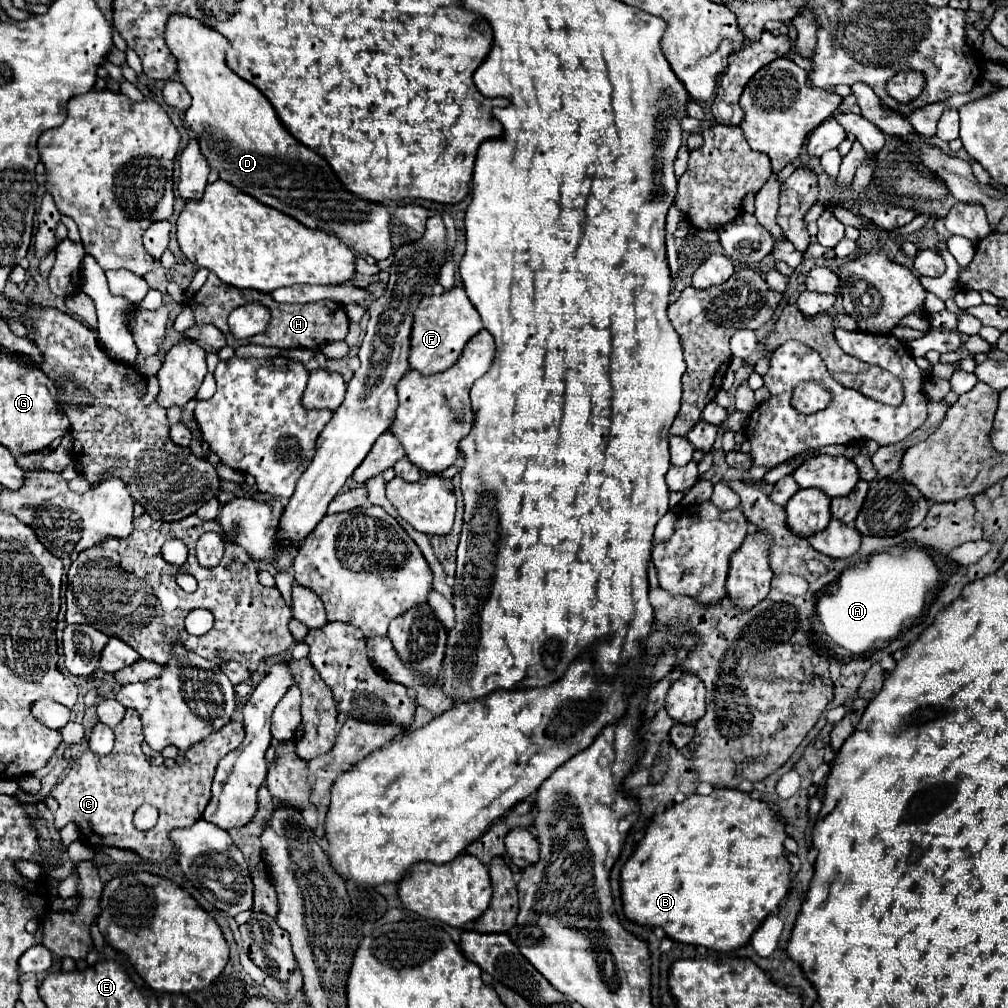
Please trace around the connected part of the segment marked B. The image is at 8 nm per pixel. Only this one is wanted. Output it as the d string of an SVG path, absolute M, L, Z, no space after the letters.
M715 788L713 794L709 794L709 796L699 796L699 794L687 796L681 804L673 804L663 814L653 816L647 830L645 830L643 840L637 846L637 850L633 852L633 856L621 868L619 882L621 882L621 900L623 900L625 918L635 922L635 924L641 924L641 926L653 926L653 928L661 926L671 940L691 944L691 946L705 946L705 948L711 948L711 950L717 950L717 952L729 952L729 950L737 950L737 948L745 946L749 942L751 934L763 924L763 920L771 912L777 910L777 906L785 898L787 886L791 882L791 878L789 878L791 864L787 862L785 846L783 846L783 842L787 838L785 824L775 820L773 816L775 816L775 812L765 802L753 800L747 792L739 792L739 790L731 790L731 788L723 788L723 790Z

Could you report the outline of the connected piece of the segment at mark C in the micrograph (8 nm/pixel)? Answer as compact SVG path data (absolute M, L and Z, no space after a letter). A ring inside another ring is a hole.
M129 708L127 714L125 714L125 718L113 730L115 730L115 748L111 750L111 754L97 756L91 750L83 752L81 758L75 760L73 768L69 770L69 774L51 788L49 794L53 794L53 798L59 802L59 810L55 812L55 828L61 830L69 822L77 824L77 828L79 828L79 840L85 846L89 846L89 848L109 846L109 848L131 850L131 852L135 852L135 854L139 854L141 858L147 858L147 860L167 860L167 858L177 860L177 854L179 852L177 852L175 844L169 838L171 830L191 826L191 824L195 824L201 818L201 812L205 810L205 806L211 800L211 782L213 782L213 776L215 776L215 766L217 766L217 762L225 754L229 754L231 750L235 750L235 748L241 746L241 742L245 738L245 728L243 728L241 722L231 720L221 730L217 730L211 736L207 736L205 740L193 744L185 752L183 762L181 764L175 764L171 768L169 766L155 766L143 754L143 750L141 750L141 744L143 744L141 720L139 720L139 716L137 716L135 710ZM141 804L153 804L159 810L159 822L157 822L157 826L153 830L141 832L141 830L133 828L133 814L135 814L135 810Z

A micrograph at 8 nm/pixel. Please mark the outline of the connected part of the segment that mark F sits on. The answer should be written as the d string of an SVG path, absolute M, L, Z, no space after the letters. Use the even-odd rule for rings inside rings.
M455 286L441 296L425 296L413 314L409 368L423 374L437 374L441 370L447 370L455 364L457 356L461 356L469 338L475 336L481 328L481 318L477 316L471 300L465 296L463 286Z

